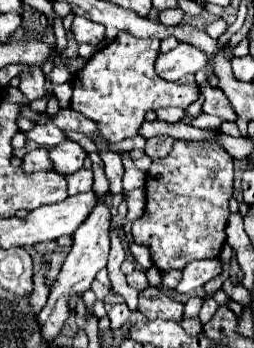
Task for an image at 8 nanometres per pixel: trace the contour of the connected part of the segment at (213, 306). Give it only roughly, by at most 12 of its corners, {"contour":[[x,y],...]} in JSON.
{"contour":[[205,299],[199,311],[201,323],[207,323],[215,311],[217,303]]}

